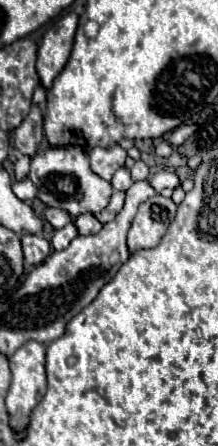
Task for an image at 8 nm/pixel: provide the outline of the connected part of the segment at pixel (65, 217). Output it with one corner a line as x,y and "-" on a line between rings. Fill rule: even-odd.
47,209
44,218
55,228
61,229
69,223
73,223
73,217
69,217
69,213
61,213
61,209

